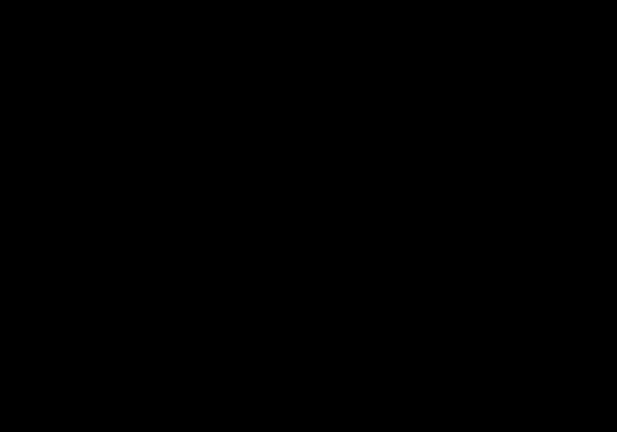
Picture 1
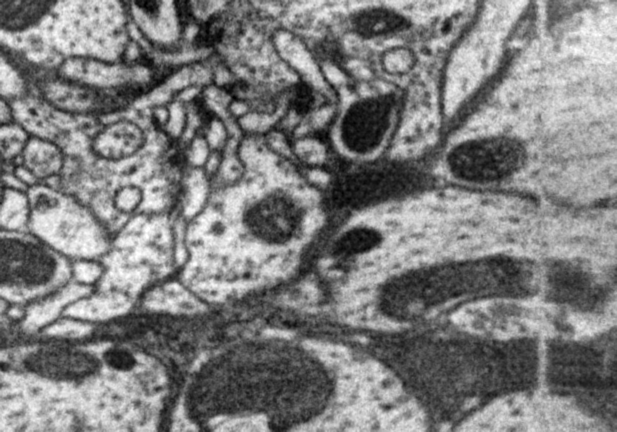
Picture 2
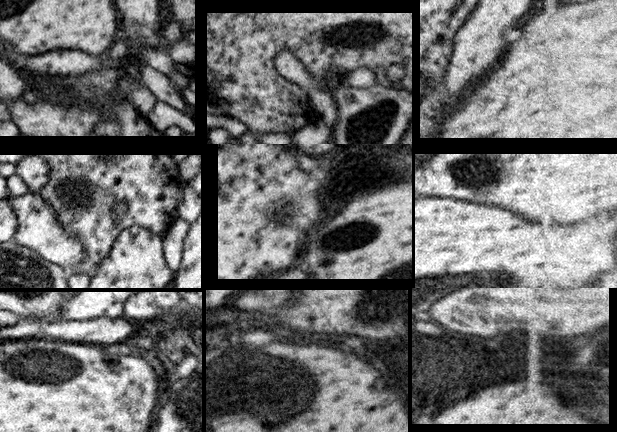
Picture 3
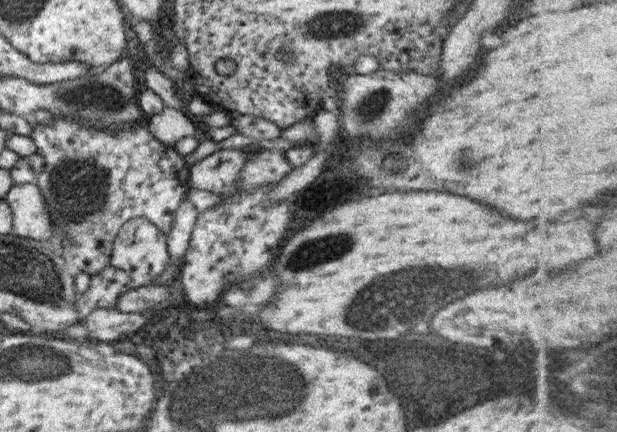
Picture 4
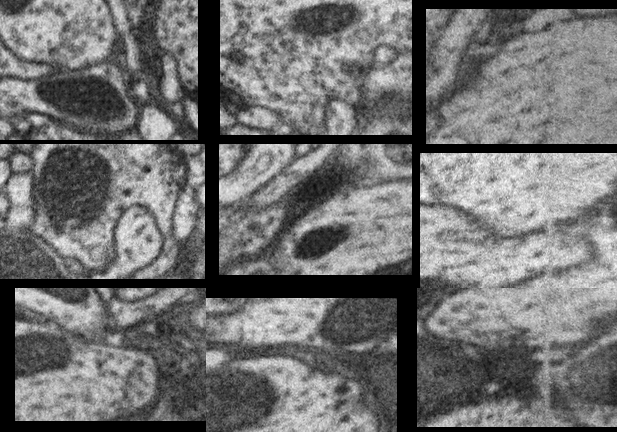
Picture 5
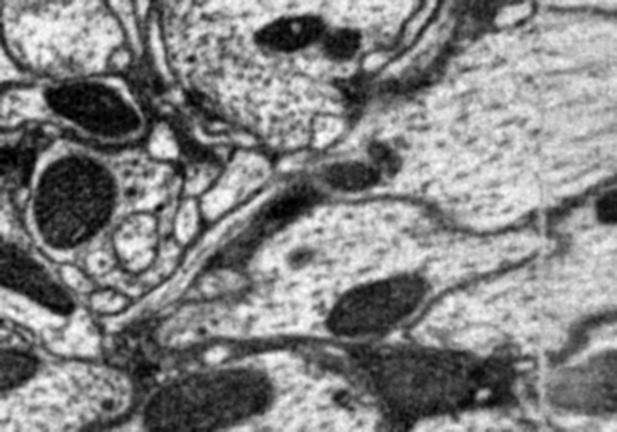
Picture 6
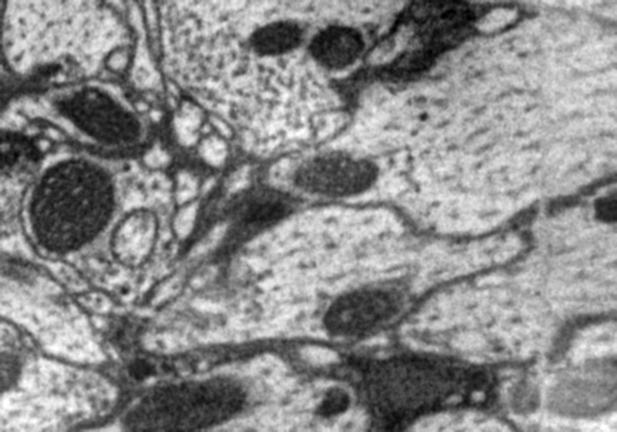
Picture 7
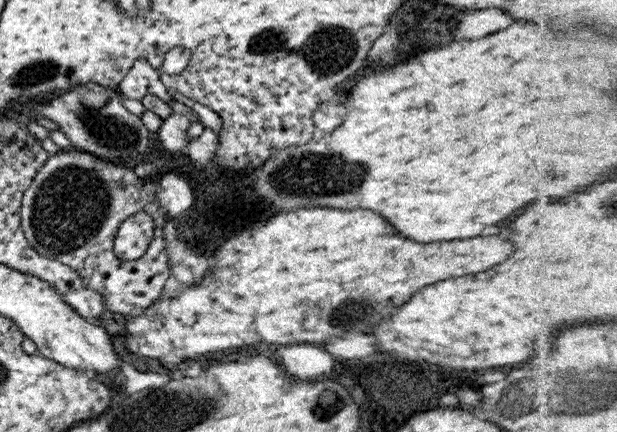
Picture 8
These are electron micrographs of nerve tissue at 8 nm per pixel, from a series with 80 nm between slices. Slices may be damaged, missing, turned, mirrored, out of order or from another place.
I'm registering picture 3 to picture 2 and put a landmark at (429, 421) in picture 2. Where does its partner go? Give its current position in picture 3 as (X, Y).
(421, 412)

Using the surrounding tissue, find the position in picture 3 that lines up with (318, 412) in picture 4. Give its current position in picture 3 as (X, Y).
(314, 414)

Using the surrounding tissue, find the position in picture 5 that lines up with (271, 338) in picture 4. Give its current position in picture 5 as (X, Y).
(256, 348)

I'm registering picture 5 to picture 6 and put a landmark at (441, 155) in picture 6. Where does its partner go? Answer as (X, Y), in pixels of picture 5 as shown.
(449, 164)

